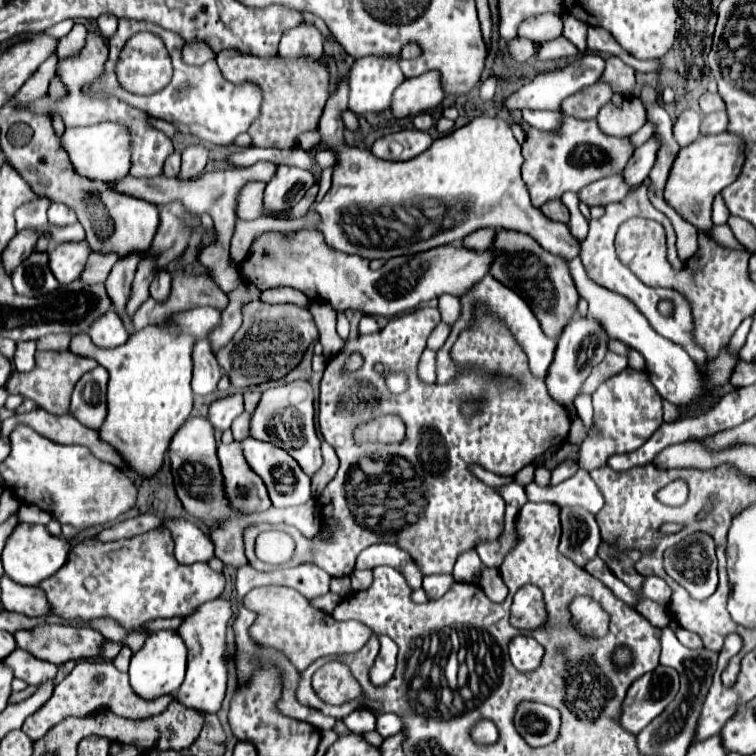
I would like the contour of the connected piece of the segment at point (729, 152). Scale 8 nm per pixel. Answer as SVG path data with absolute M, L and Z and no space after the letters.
M723 132L723 134L715 134L715 136L699 136L691 146L681 148L667 184L663 188L663 198L665 202L689 224L693 224L699 230L709 230L713 226L711 222L711 204L713 198L731 182L735 182L735 178L741 172L745 154L743 154L743 140L735 134Z

